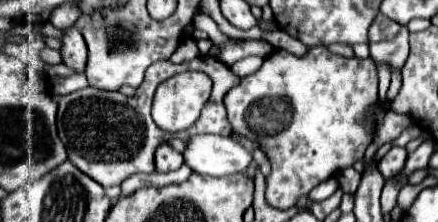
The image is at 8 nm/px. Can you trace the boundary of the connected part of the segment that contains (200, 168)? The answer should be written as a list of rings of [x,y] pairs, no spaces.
[[[196,135],[188,139],[184,163],[200,175],[228,177],[244,173],[254,163],[254,157],[244,145],[240,145],[232,137]]]

